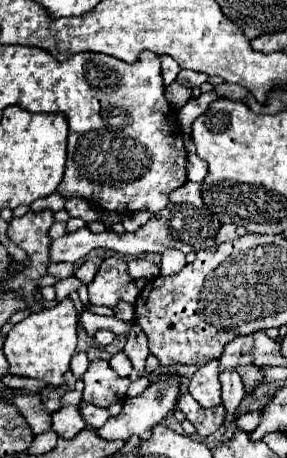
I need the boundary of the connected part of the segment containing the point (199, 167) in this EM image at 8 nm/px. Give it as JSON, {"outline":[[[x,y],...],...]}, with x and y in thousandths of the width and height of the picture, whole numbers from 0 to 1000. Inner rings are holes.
{"outline":[[[659,334],[652,347],[652,391],[659,395],[707,395],[721,382],[721,356],[693,347],[679,334]]]}

